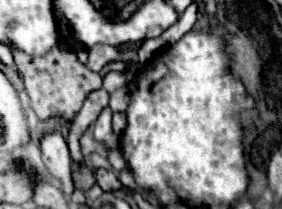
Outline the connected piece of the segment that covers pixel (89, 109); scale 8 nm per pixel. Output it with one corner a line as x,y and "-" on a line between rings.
96,90
96,92
90,92
88,98
84,100
84,106
82,110
78,112
76,120
70,124
70,134
68,134
68,148
70,148
70,156
72,156
72,162
74,164
84,164
84,156
80,152
80,146
78,146
78,138
82,136
82,132
86,130
86,126
90,122
94,122
100,114
100,110
108,104
108,92
106,90

